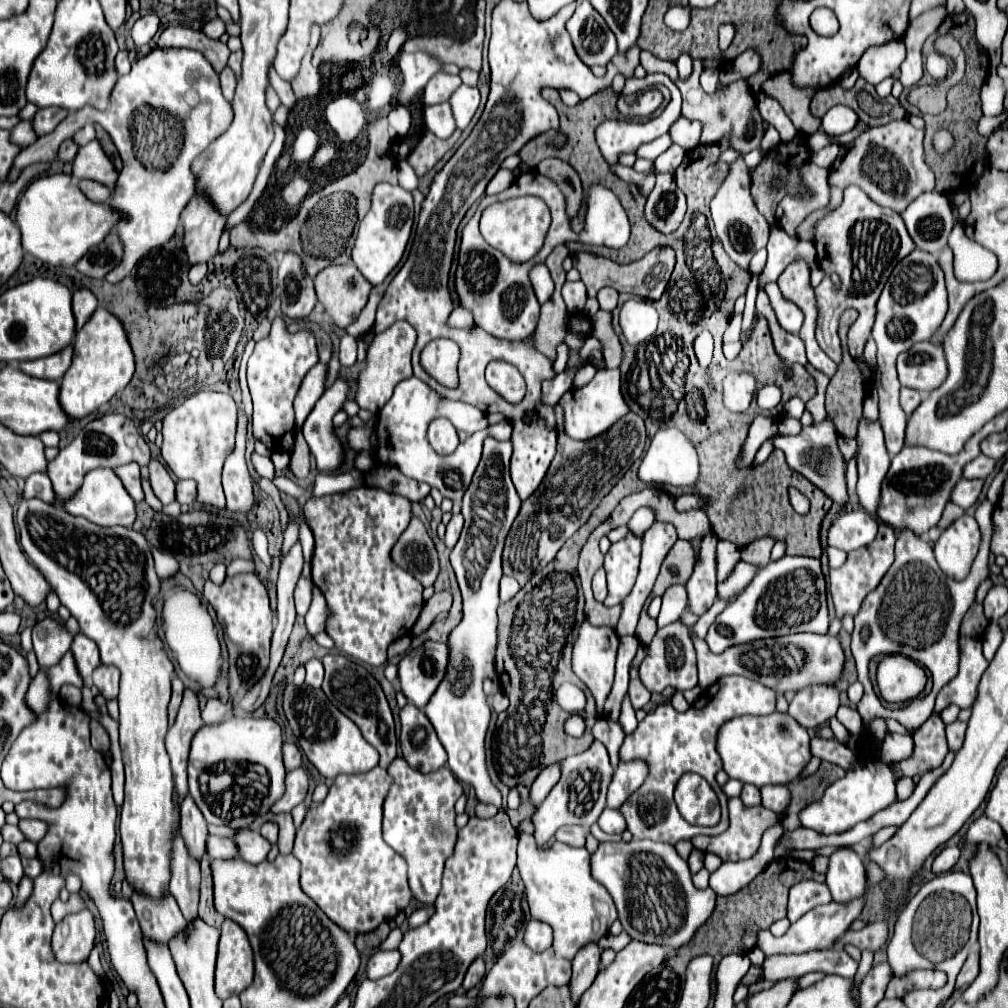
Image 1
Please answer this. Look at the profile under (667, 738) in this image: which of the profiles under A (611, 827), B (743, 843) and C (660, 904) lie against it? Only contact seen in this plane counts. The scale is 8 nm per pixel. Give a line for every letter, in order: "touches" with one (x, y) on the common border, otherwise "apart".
A: touches (624, 818)
B: touches (719, 833)
C: touches (653, 841)

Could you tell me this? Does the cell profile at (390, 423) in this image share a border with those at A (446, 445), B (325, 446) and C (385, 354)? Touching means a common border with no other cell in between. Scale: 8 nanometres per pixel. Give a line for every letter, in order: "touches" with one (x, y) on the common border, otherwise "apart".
A: touches (428, 440)
B: apart
C: touches (392, 393)

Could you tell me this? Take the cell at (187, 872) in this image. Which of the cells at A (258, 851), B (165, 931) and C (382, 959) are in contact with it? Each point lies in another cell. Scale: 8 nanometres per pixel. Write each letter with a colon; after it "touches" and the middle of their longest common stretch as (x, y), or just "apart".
A: apart
B: touches (178, 907)
C: apart

